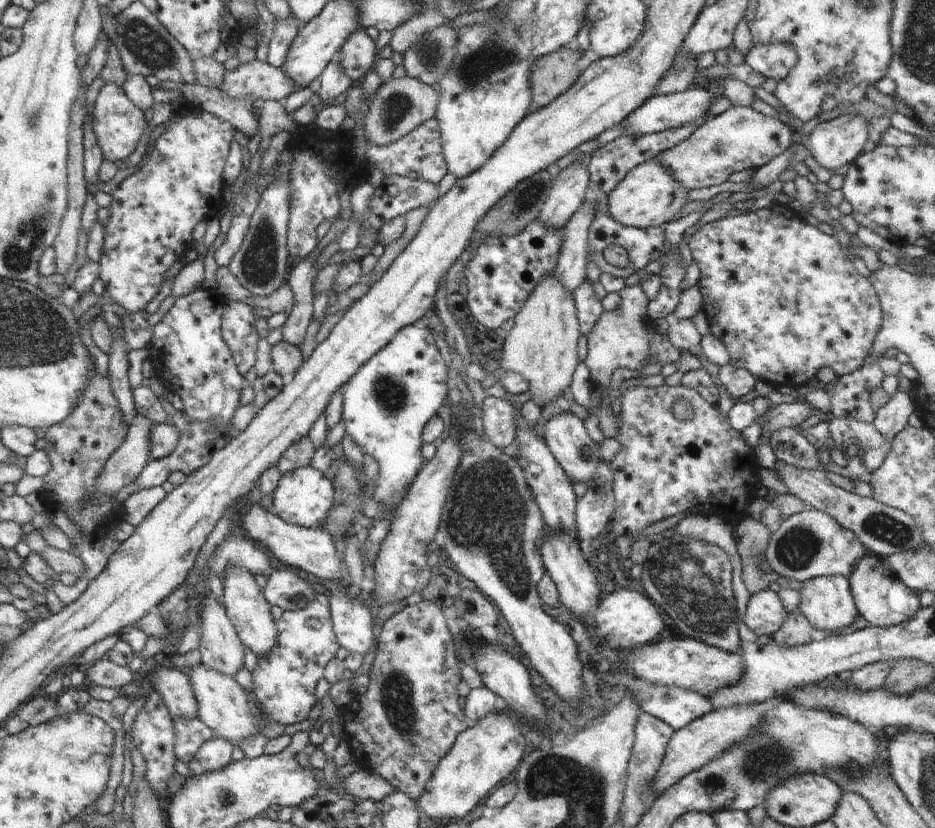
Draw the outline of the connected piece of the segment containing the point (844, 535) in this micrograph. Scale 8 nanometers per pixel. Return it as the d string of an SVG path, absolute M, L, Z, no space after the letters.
M800 507L791 517L784 517L778 530L772 533L765 550L765 562L778 576L804 582L824 575L844 575L848 578L853 564L864 553L870 554L870 551L859 541L858 536L841 527L828 513L824 514L811 507Z

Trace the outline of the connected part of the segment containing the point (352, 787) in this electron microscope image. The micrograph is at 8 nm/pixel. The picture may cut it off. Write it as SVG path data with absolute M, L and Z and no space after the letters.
M360 766L349 776L342 778L341 782L344 784L344 790L352 794L352 797L370 799L374 802L381 801L392 791L398 791L379 774L364 768L364 766Z

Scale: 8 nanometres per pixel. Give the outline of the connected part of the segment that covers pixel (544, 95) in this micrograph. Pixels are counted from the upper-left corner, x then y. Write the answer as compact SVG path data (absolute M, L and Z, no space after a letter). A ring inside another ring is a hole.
M561 47L559 51L538 57L529 70L532 100L528 114L536 112L564 94L581 75L576 63L584 52Z

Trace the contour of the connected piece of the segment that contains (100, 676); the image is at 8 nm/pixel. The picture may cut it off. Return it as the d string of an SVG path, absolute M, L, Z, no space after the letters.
M106 657L89 667L83 666L83 671L94 684L106 686L106 688L122 689L122 686L134 680L134 672L128 665L114 664Z

